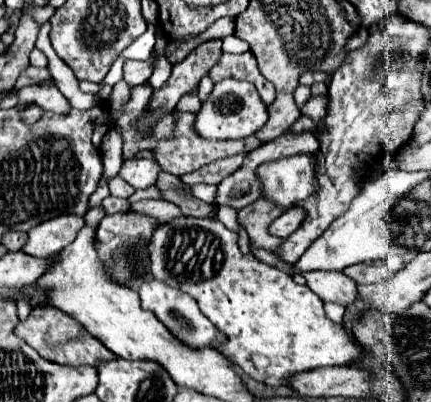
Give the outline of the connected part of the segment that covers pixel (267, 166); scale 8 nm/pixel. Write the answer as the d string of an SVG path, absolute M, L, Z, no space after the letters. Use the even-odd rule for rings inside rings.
M298 153L298 155L290 155L290 157L280 157L276 161L266 161L256 169L256 177L262 185L260 197L274 205L284 207L284 209L296 207L298 203L306 201L310 195L314 195L320 189L314 153Z

